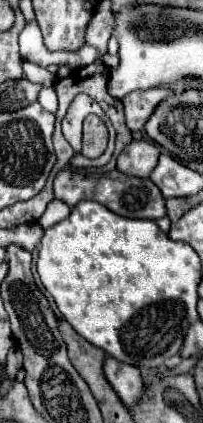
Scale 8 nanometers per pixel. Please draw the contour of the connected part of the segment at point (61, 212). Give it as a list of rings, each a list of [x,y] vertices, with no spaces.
[[[53,200],[53,202],[47,206],[47,210],[43,212],[43,216],[39,218],[39,226],[41,226],[43,230],[47,230],[49,226],[53,226],[53,224],[57,224],[61,218],[65,218],[69,212],[71,212],[71,208],[69,208],[65,202]]]

